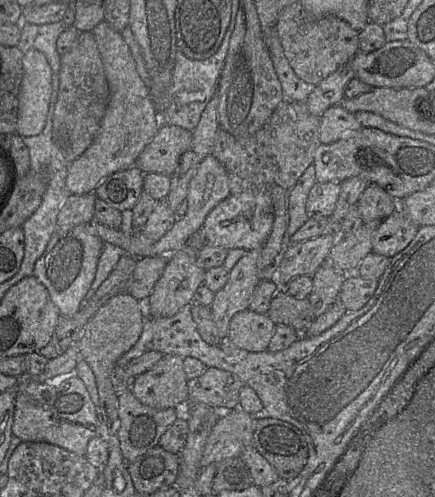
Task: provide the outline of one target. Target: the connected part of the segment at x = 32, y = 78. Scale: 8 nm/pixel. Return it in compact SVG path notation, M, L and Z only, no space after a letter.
M31 48L22 60L16 134L21 137L36 136L43 131L51 93L50 64L42 52Z

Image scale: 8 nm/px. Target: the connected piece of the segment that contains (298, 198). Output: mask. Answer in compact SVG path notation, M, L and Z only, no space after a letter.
M308 167L289 191L287 236L293 235L308 219L305 211L307 195L316 183L314 169Z

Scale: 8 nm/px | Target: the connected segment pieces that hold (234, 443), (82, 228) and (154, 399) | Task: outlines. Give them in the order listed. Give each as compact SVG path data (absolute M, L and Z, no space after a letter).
M239 407L222 412L205 442L200 468L229 458L237 458L244 447L252 445L255 417Z
M80 224L68 230L58 229L36 261L33 276L46 287L61 316L73 316L82 307L94 280L103 245L104 242L89 224Z
M164 355L152 368L130 382L133 395L142 404L162 410L187 405L187 379L183 358Z

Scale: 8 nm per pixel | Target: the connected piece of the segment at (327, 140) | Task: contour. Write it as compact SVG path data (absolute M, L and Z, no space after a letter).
M340 104L330 107L318 118L319 144L331 144L343 138L353 137L363 128L355 116Z

